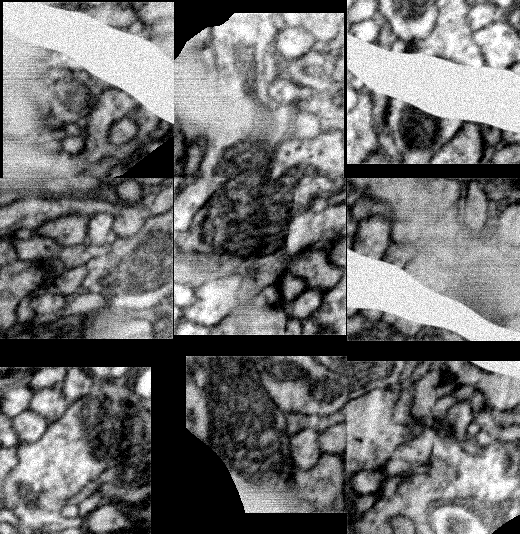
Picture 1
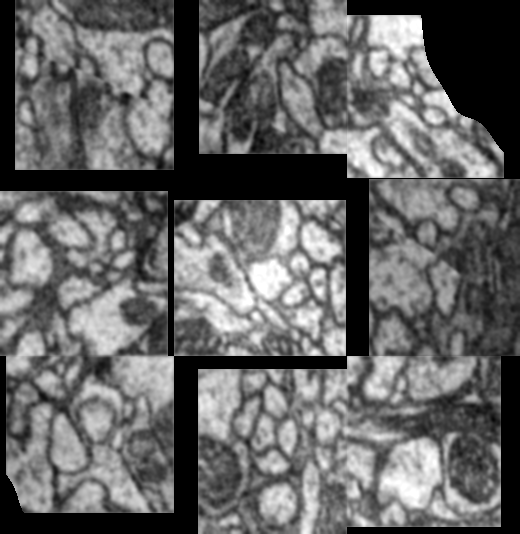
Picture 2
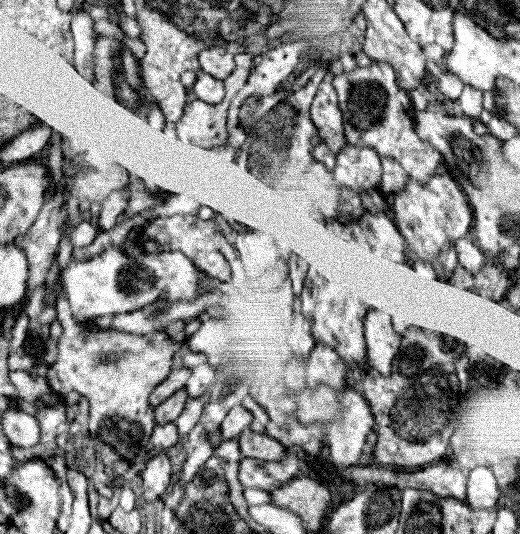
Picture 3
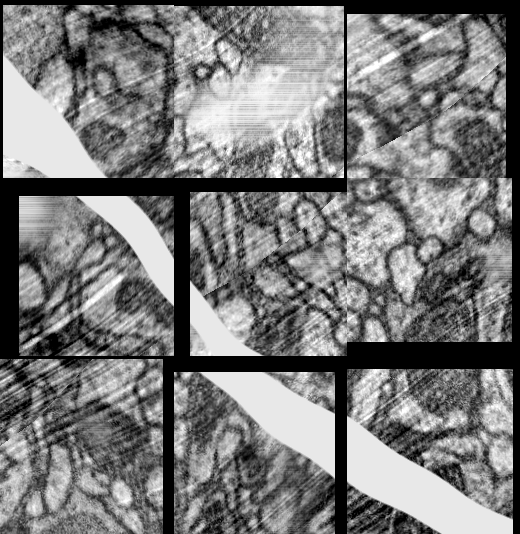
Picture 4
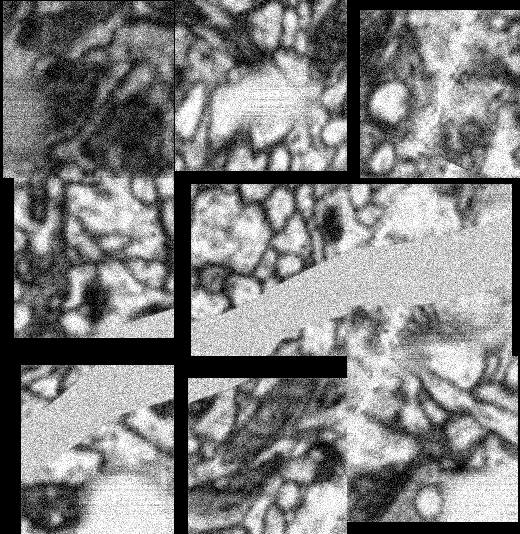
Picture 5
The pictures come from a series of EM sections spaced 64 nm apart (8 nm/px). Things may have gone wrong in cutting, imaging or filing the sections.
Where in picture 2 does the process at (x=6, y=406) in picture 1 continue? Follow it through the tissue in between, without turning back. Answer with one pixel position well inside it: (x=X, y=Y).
(x=275, y=401)

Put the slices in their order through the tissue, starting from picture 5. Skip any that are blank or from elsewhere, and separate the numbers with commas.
5, 2, 3, 4, 1

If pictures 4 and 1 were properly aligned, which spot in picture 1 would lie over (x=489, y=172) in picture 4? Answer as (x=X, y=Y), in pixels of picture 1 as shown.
(x=245, y=170)

